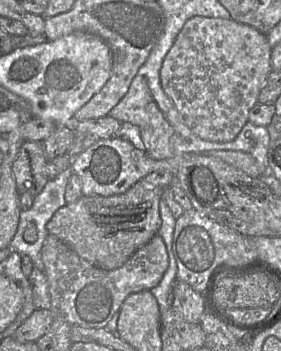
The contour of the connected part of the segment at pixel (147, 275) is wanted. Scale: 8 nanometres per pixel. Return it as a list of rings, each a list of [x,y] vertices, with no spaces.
[[[50,234],[43,243],[41,257],[54,318],[70,325],[92,328],[104,328],[112,316],[119,312],[129,295],[156,287],[169,266],[166,245],[158,235],[140,247],[123,266],[114,270],[105,270],[91,264]]]

